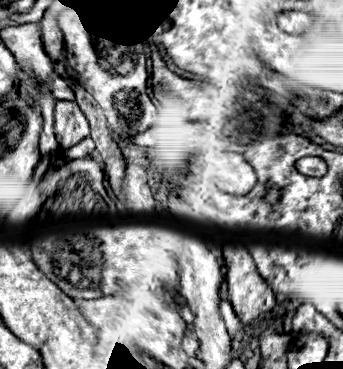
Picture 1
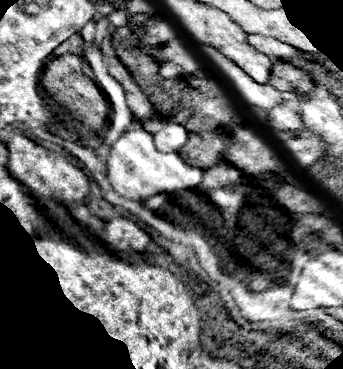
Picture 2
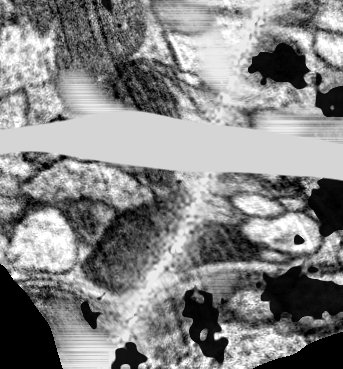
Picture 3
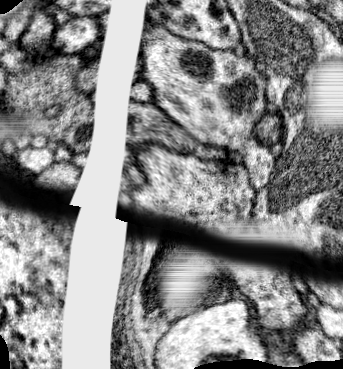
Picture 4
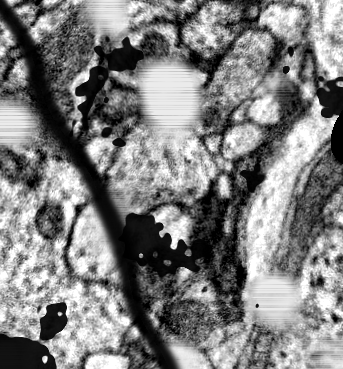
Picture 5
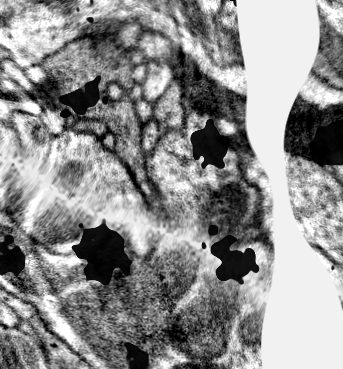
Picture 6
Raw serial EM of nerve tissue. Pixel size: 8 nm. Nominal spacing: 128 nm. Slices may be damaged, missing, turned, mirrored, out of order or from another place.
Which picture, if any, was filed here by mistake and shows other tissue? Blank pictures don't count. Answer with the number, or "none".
1

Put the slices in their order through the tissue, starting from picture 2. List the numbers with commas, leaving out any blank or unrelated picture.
2, 3, 6, 4, 5

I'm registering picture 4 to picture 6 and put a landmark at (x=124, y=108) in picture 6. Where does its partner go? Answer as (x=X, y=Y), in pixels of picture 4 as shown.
(x=74, y=126)

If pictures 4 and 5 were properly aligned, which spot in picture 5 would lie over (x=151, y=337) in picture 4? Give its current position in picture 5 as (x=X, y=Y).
(x=210, y=353)

